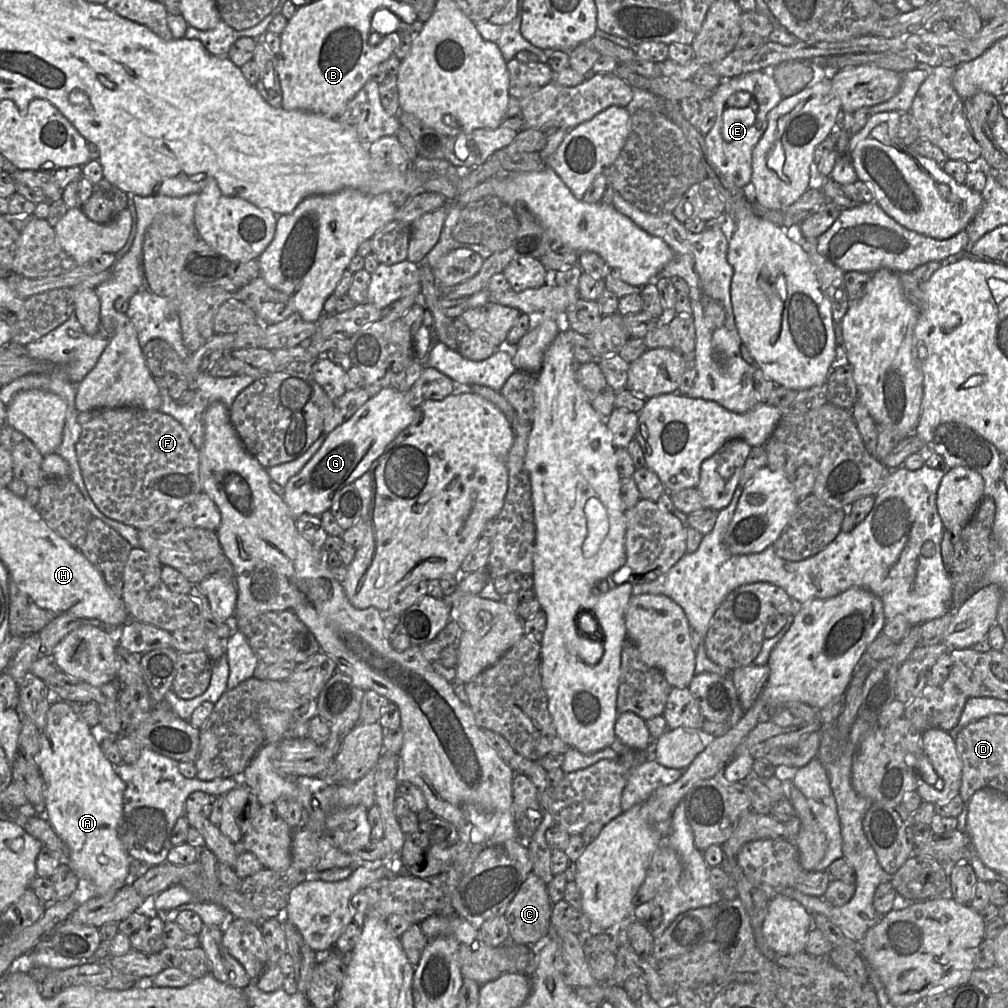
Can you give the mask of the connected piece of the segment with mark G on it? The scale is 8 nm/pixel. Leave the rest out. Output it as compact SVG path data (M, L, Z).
M391 387L383 388L378 394L371 397L345 423L331 431L321 447L304 465L304 467L289 479L284 487L283 500L294 518L307 513L321 516L330 510L334 494L366 473L372 463L384 452L385 447L415 419L416 409L407 400L407 392L400 392Z

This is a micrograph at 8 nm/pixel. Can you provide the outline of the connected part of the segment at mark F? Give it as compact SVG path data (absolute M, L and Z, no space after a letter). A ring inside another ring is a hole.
M136 407L120 408L99 408L78 414L78 422L81 427L80 438L76 444L76 455L80 465L82 477L86 489L98 509L107 517L135 527L138 530L149 528L155 524L174 521L179 512L192 503L199 494L203 492L203 487L199 474L200 454L194 446L187 431L172 416L160 411L144 410Z

